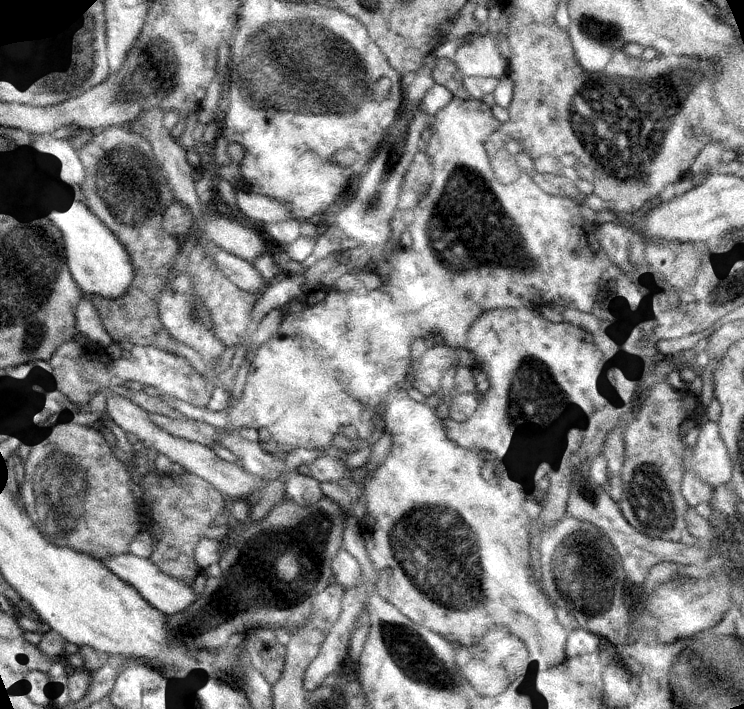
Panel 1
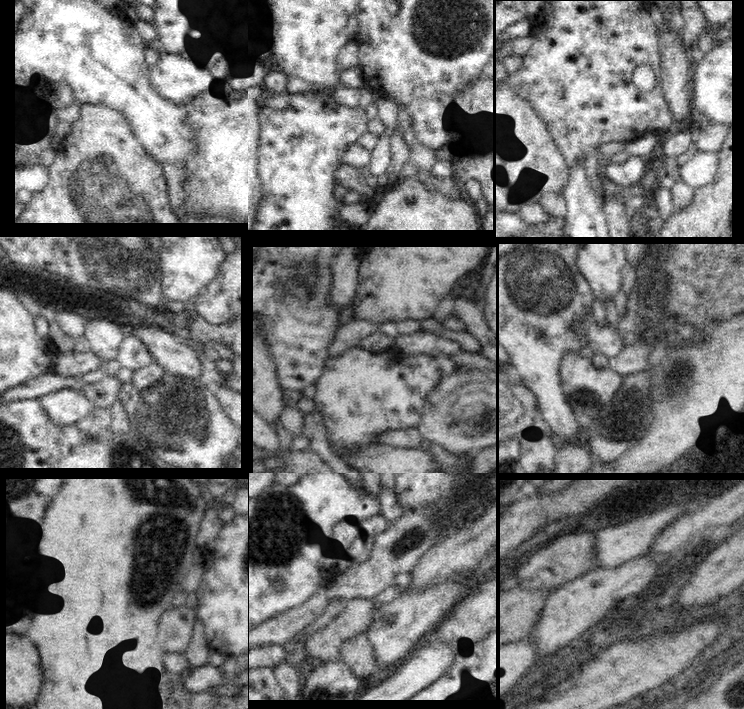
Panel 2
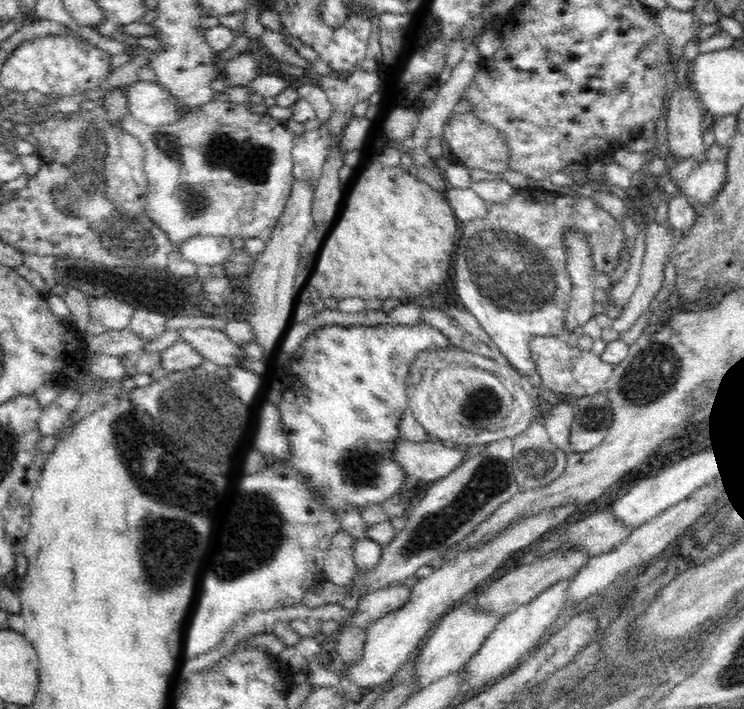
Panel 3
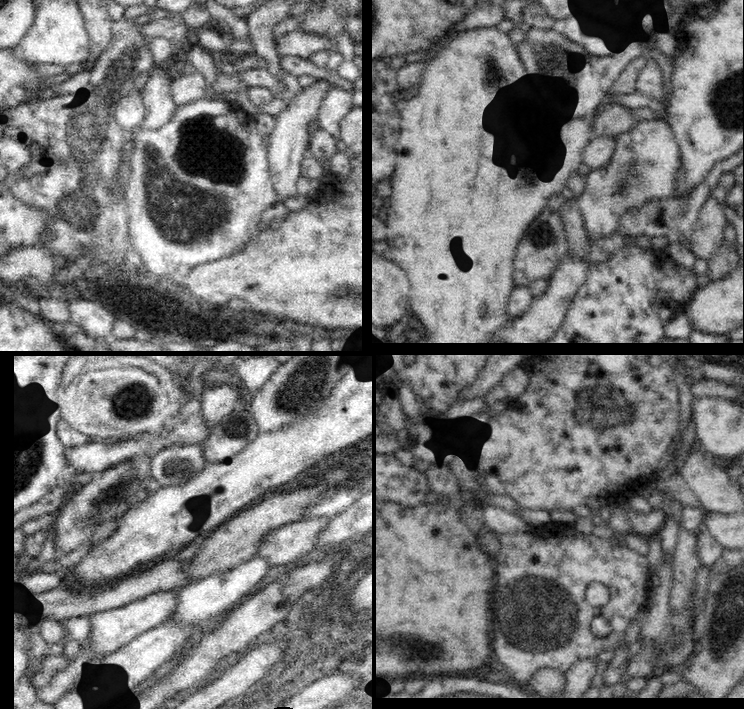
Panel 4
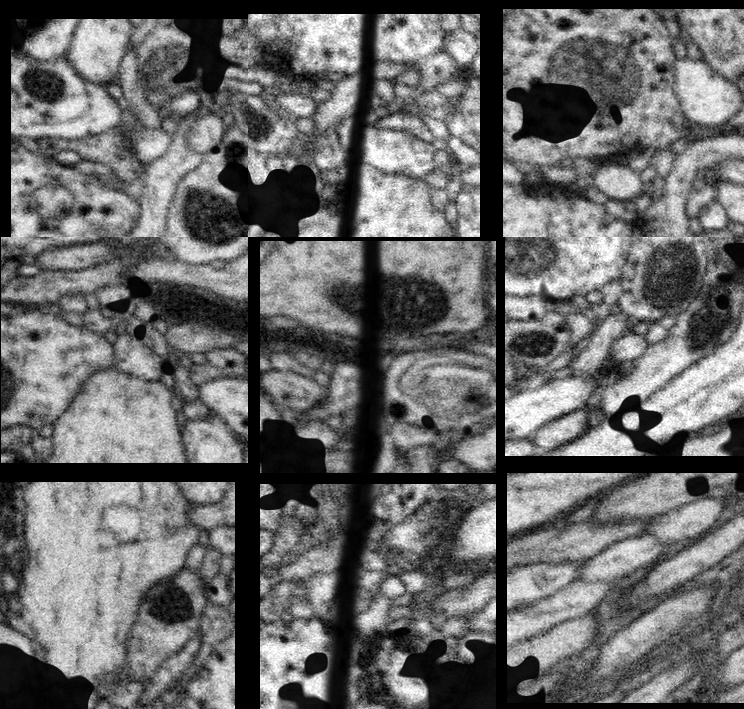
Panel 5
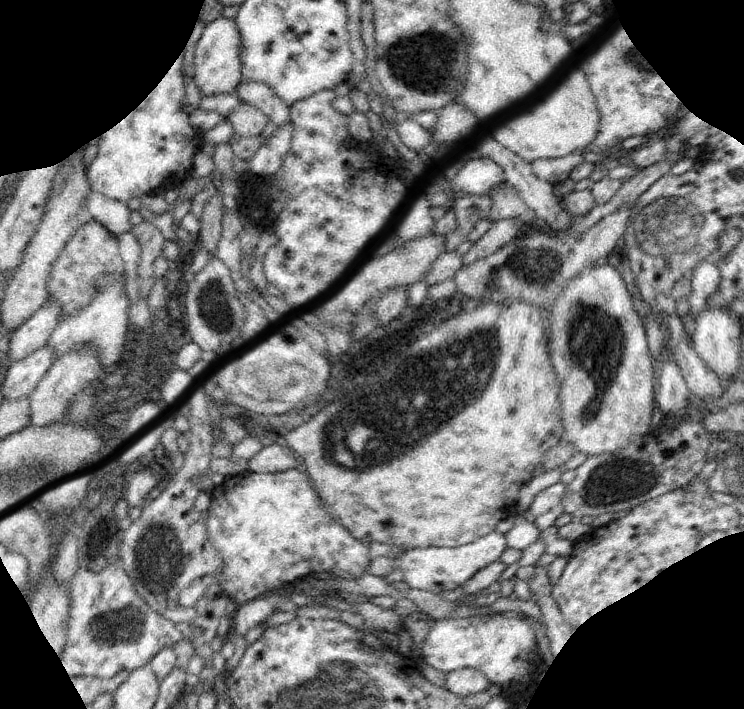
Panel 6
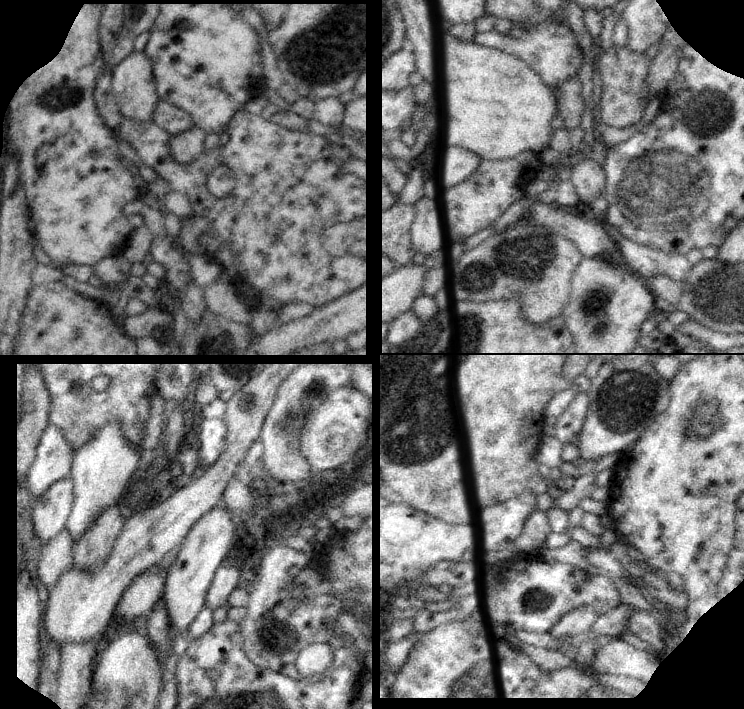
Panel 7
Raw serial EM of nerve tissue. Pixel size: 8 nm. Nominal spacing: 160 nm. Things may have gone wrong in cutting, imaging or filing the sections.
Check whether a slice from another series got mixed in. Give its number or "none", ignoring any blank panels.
1

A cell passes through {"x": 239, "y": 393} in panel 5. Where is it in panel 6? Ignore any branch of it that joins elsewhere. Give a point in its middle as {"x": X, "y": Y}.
{"x": 477, "y": 177}

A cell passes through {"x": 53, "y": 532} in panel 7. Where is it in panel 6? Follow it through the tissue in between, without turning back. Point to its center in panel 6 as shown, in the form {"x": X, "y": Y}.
{"x": 24, "y": 373}

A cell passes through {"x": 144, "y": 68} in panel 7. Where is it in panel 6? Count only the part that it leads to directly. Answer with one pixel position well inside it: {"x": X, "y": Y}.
{"x": 217, "y": 65}

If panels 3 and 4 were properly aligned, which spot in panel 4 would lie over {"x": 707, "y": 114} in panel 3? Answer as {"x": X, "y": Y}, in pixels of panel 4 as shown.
{"x": 718, "y": 456}

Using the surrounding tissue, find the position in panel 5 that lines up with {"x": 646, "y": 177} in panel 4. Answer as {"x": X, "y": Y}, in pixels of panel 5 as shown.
{"x": 318, "y": 557}

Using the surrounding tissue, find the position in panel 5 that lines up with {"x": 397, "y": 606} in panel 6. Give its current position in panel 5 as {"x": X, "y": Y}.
{"x": 456, "y": 131}

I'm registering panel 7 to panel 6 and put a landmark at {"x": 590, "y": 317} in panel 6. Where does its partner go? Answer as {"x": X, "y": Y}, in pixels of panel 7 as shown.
{"x": 590, "y": 283}

